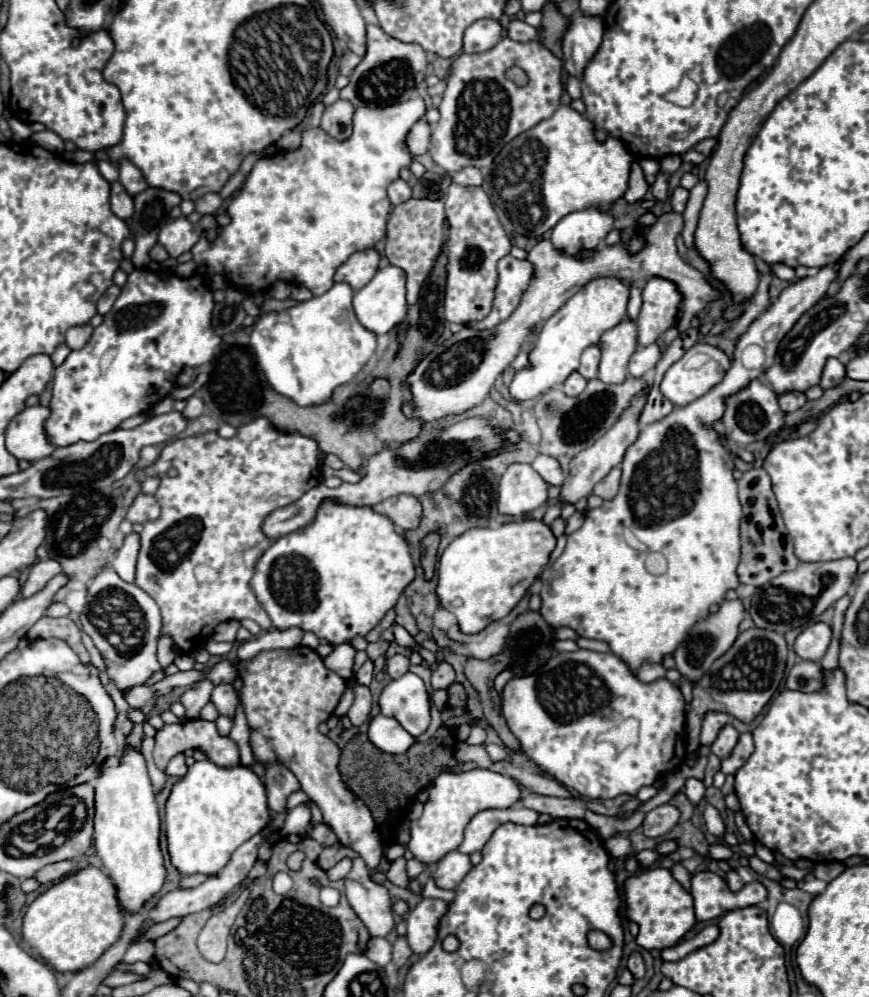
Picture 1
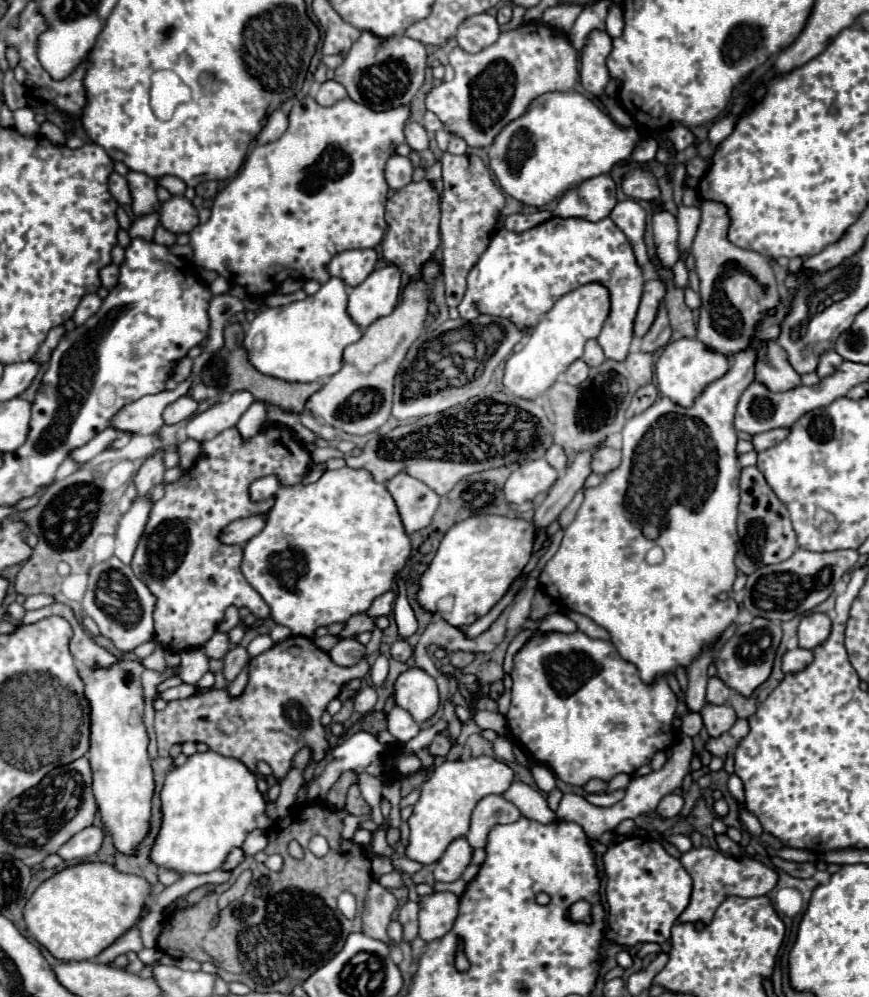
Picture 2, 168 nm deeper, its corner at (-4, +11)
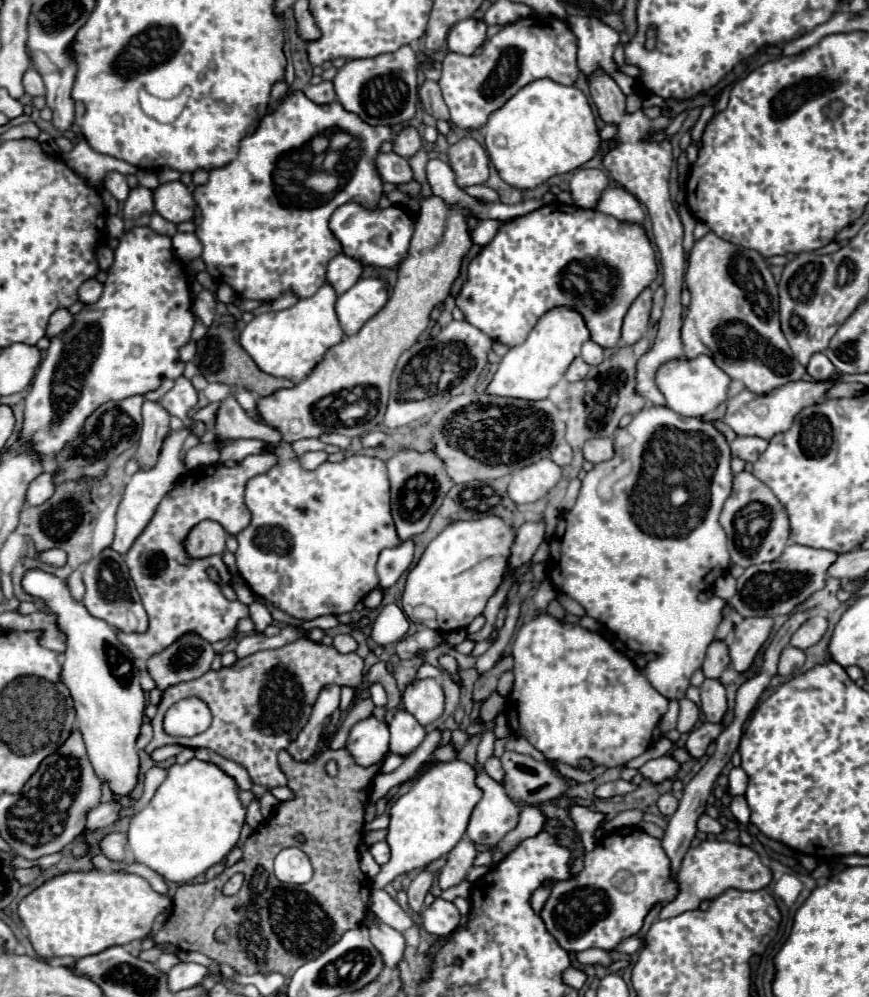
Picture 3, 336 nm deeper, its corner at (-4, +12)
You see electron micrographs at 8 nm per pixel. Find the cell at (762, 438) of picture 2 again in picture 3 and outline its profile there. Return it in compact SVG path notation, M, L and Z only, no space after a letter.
M736 438L730 444L730 450L732 450L732 456L742 458L744 462L756 462L758 456L766 450L766 444L768 442L762 438Z

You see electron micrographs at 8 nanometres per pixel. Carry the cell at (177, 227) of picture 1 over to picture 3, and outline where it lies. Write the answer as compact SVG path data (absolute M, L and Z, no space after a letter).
M166 182L160 184L158 188L152 190L154 194L154 208L160 216L164 216L166 220L180 224L186 220L192 220L194 216L194 200L190 190L180 182Z

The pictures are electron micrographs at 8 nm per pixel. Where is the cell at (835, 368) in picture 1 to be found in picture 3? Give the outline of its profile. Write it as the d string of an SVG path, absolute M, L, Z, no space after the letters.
M814 354L806 366L806 372L814 378L814 380L826 380L834 374L834 366L832 362L826 358L826 354Z

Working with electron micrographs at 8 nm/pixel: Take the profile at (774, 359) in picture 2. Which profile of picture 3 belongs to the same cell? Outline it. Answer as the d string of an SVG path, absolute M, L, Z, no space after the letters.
M708 232L706 238L700 238L690 250L686 286L690 290L690 306L682 322L682 344L684 356L688 360L706 354L722 368L732 380L740 380L750 392L766 394L788 382L796 382L804 376L806 368L794 358L778 320L778 288L774 276L756 250L748 250L718 238L714 232Z

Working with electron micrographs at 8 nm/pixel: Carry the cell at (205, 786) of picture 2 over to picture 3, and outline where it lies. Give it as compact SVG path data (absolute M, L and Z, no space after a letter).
M192 758L186 764L170 766L166 780L158 786L150 804L130 818L128 846L136 862L146 864L154 872L158 872L164 880L190 882L196 876L204 874L210 866L218 864L236 846L244 824L244 816L246 808L238 800L236 782L222 770L218 770L214 764Z

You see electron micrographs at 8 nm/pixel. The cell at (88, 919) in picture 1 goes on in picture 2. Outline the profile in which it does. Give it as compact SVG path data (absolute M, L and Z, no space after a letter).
M86 861L74 867L66 867L64 871L52 875L34 891L24 907L24 921L30 935L46 947L60 961L88 961L94 959L102 949L114 943L124 931L136 925L142 907L150 899L150 885L146 879L136 875L124 875L116 871L110 863Z

